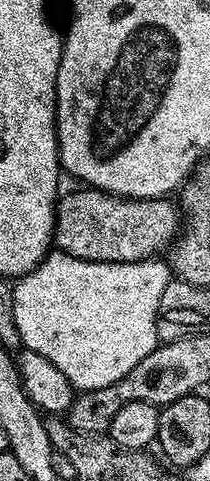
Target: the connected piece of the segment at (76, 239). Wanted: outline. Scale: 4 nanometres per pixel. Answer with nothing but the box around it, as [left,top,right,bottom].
[53,190,180,263]

